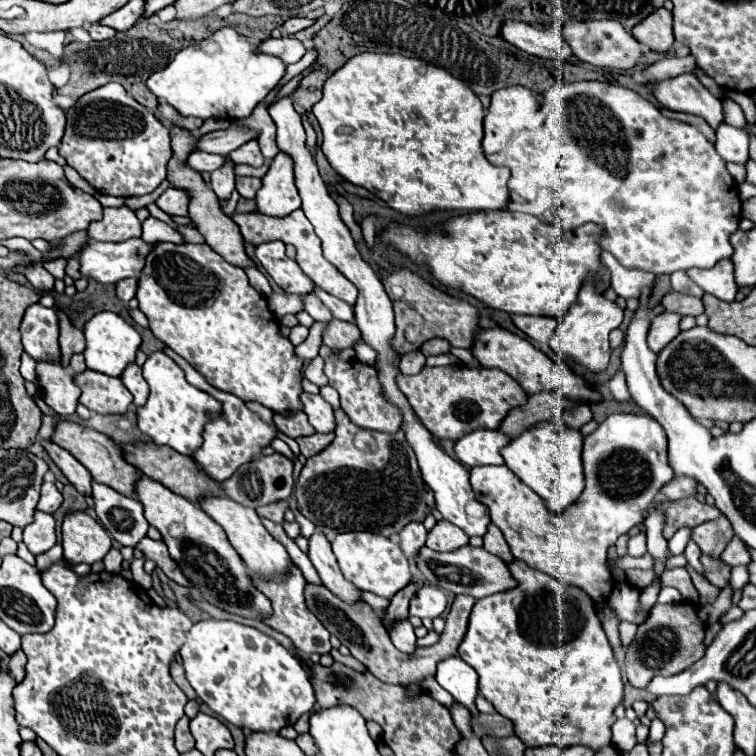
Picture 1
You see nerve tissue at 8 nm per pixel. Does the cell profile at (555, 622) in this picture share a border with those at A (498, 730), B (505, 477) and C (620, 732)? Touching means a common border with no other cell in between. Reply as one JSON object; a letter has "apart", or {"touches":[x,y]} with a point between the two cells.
{"A":{"touches":[507,719]},"B":{"touches":[558,579]},"C":{"touches":[611,730]}}

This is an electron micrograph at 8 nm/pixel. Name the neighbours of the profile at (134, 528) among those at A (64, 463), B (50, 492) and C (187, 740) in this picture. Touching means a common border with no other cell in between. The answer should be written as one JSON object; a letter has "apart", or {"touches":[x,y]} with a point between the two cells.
{"A":{"touches":[91,490]},"B":"apart","C":"apart"}

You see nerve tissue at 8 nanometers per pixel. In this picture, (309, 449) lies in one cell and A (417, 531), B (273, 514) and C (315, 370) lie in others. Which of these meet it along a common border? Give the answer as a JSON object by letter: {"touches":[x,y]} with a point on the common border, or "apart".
{"A":"apart","B":"apart","C":"apart"}

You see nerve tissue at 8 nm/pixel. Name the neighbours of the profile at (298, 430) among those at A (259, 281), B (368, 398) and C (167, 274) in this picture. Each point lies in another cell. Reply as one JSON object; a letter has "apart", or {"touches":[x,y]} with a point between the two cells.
{"A":"apart","B":"apart","C":{"touches":[289,415]}}

